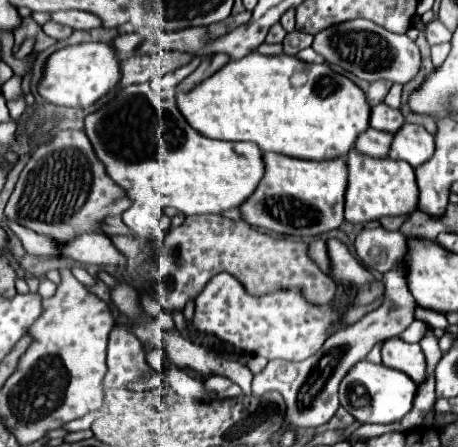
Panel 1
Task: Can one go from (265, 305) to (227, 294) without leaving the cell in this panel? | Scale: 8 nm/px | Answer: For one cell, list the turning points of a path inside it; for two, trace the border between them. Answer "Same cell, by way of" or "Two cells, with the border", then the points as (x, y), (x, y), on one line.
Same cell, by way of (241, 313)

